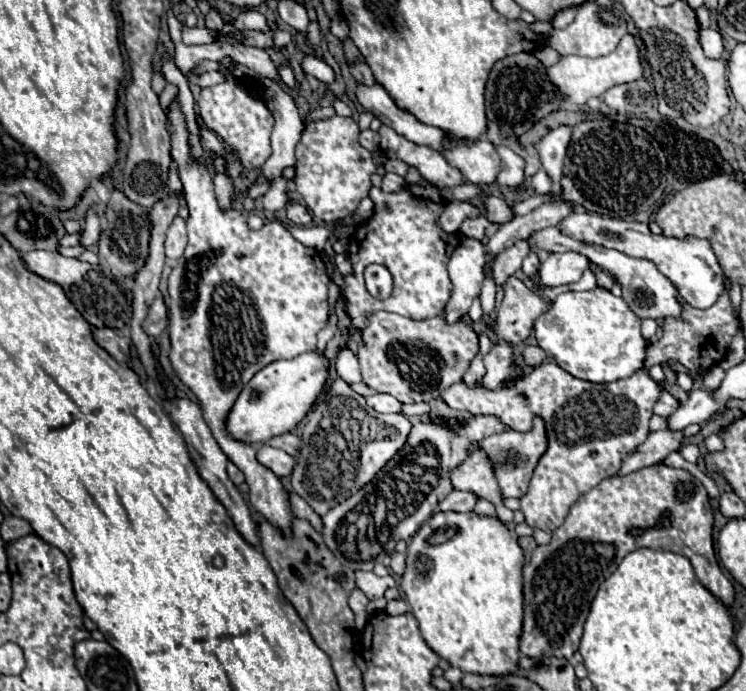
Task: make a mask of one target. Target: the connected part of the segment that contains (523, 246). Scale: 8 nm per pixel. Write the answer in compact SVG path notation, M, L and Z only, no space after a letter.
M517 240L513 246L509 246L507 250L503 250L493 264L493 280L497 286L503 286L507 282L509 276L515 274L517 268L521 268L521 262L525 258L525 254L529 252L529 242L527 240Z

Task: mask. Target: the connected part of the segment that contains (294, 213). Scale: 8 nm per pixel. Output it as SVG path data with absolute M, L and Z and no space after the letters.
M289 204L287 206L287 218L297 226L309 226L311 224L311 214L303 204Z

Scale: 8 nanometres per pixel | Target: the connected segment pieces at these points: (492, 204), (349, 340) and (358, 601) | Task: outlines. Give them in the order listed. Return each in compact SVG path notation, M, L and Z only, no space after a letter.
M485 196L481 204L485 206L487 216L489 216L491 222L503 222L503 224L505 224L505 222L509 222L509 220L513 218L511 208L509 208L509 206L505 204L505 200L499 198L499 196Z
M339 300L337 302L337 316L339 316L339 330L337 334L333 336L333 340L327 342L327 356L329 358L335 358L337 350L340 350L343 346L347 345L351 347L351 350L357 355L359 343L361 342L361 334L356 332L349 332L347 330L347 318L345 318L345 304Z
M355 588L355 590L351 592L351 596L349 596L349 608L351 608L353 614L355 614L355 628L357 628L359 632L363 632L365 622L367 622L367 604L369 604L367 596L365 596L361 590Z

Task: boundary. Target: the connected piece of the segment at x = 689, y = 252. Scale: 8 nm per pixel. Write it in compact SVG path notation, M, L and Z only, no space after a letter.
M579 211L571 213L559 222L559 228L565 230L565 234L581 240L581 242L589 242L589 244L599 244L605 248L613 248L619 250L627 256L633 258L649 258L655 262L655 266L659 268L661 274L665 274L679 290L679 294L697 308L709 308L719 294L723 292L723 274L721 268L717 264L717 258L709 246L709 242L699 240L699 238L687 238L687 240L677 240L677 238L665 238L665 236L657 236L651 234L647 224L632 221L627 222L621 218L609 218L609 216L601 216L601 214L589 214L587 211Z

